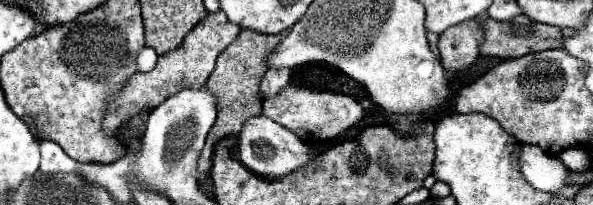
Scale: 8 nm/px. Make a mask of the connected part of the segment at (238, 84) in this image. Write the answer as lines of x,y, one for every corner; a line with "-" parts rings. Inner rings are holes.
242,30
238,34
238,38
218,56
216,68
206,82
206,88
216,98
218,116
216,116
216,122
214,122
212,130
208,132
204,150
200,154
200,162
198,162
200,178
206,178
206,174
210,172
210,162
212,162
212,152
214,152
216,142
226,138
226,136
238,136
242,124
250,116
258,116
262,112
262,104
260,104
260,98
258,98
258,86
260,86
260,78
266,72
264,58
274,50
274,46
280,42
280,38
284,38
284,32
270,36
270,34
254,32
254,30

